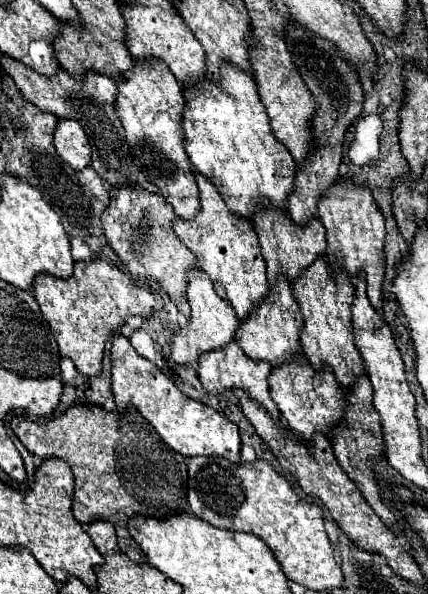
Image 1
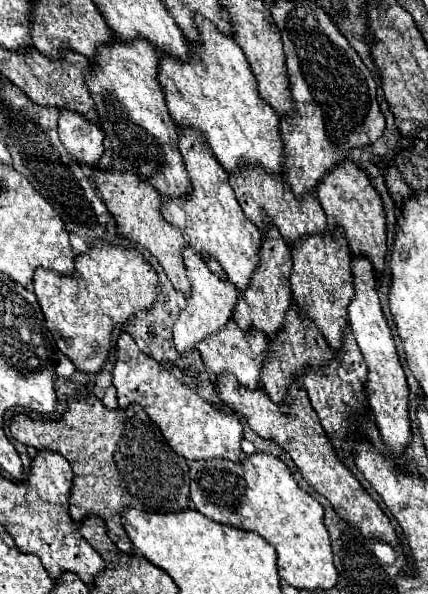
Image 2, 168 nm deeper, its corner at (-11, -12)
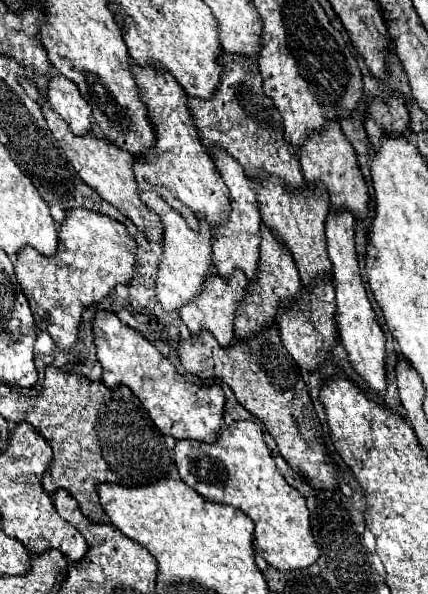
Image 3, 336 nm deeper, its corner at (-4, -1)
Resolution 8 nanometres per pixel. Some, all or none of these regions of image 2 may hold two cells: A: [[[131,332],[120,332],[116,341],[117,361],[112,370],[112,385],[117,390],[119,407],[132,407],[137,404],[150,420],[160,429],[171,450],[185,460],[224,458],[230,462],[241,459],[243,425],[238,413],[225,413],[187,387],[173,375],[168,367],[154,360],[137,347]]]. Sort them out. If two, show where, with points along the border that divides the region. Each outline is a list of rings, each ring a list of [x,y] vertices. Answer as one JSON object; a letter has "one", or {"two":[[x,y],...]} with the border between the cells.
{"A":"one"}

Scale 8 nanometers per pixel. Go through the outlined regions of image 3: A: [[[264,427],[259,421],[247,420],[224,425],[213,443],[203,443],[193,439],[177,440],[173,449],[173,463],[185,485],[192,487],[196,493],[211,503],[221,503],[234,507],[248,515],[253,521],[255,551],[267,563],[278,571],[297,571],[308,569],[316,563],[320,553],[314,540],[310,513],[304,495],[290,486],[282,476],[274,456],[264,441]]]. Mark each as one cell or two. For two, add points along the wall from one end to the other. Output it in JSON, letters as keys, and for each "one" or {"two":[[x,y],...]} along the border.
{"A":"one"}

